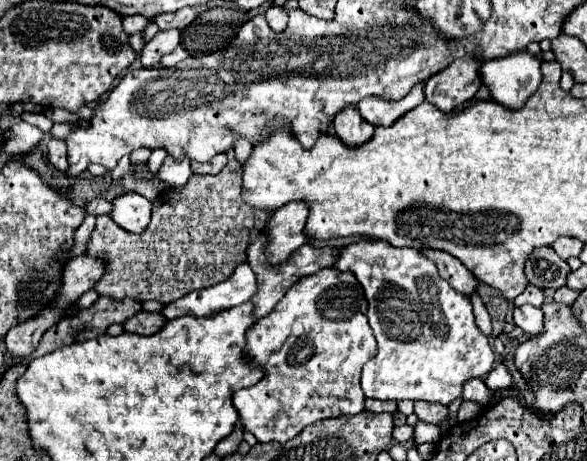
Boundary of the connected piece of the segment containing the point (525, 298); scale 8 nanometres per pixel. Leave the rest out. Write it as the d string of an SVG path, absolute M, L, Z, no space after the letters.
M527 286L515 300L513 300L513 304L519 308L519 306L523 306L523 304L531 304L531 306L541 306L543 304L543 300L545 300L545 296L543 296L543 290L539 290L539 288L535 288L535 286Z

